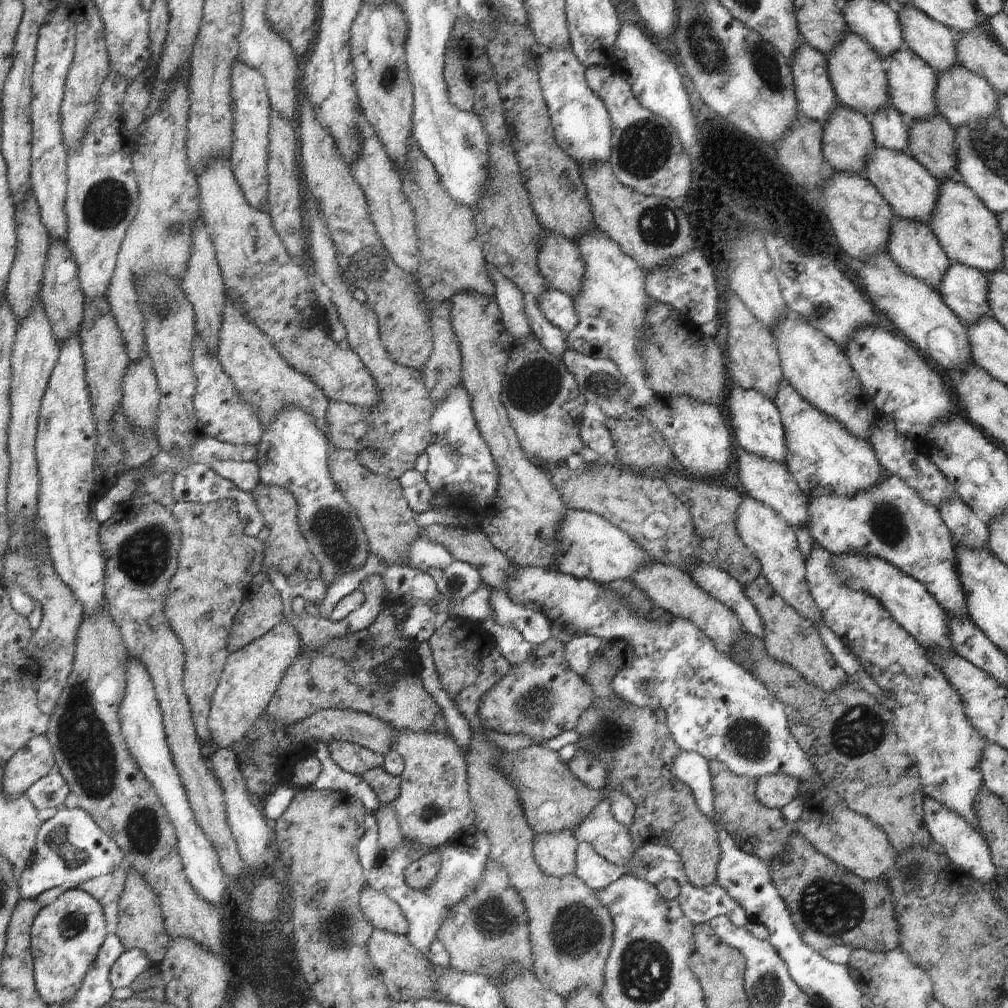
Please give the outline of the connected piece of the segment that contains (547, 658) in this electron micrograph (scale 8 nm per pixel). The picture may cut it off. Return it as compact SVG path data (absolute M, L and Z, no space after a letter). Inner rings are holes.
M552 638L544 644L532 646L526 660L510 665L509 673L483 694L478 714L484 730L505 735L523 734L538 742L547 741L556 738L562 732L574 730L580 715L593 706L591 686L568 666L562 656L565 651L564 642Z

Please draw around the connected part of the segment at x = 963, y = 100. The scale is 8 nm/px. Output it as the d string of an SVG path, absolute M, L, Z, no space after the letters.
M954 65L946 70L935 72L936 88L935 101L937 112L954 128L962 123L969 123L972 119L987 119L997 116L997 93L988 84L988 81L964 65Z

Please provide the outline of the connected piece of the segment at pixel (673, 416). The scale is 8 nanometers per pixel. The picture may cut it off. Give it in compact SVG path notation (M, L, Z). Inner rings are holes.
M659 394L642 414L664 437L667 446L674 453L679 464L695 476L714 478L726 472L732 454L732 438L722 418L721 410L713 404L693 399L686 395L672 396Z

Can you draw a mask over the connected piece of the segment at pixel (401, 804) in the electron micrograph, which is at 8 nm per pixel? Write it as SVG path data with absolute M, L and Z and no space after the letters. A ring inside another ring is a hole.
M395 730L393 749L405 762L404 772L399 776L399 795L392 803L404 838L416 842L418 846L434 849L443 845L456 831L475 822L475 810L467 781L467 762L450 734Z

